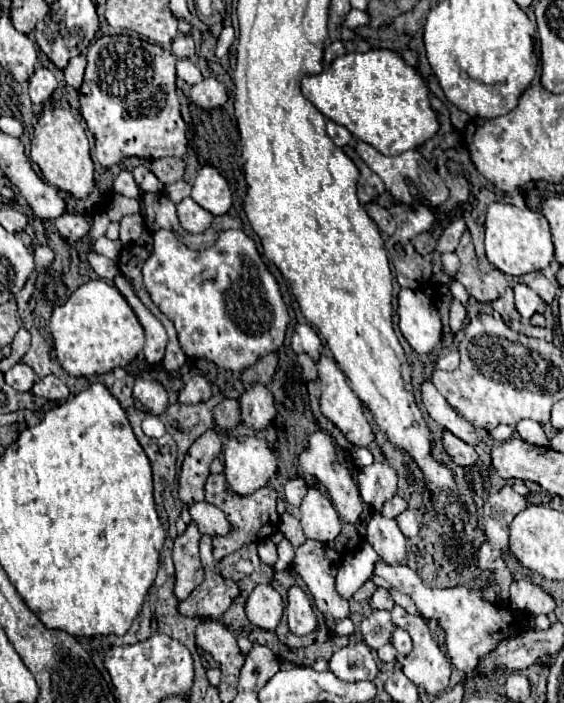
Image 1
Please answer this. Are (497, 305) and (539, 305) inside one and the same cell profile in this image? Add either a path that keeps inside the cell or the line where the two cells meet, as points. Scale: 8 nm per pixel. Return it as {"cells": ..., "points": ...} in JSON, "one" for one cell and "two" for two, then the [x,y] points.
{"cells":"two","points":[[512,285],[515,292],[515,308],[517,309],[517,312],[521,314],[524,321]]}

